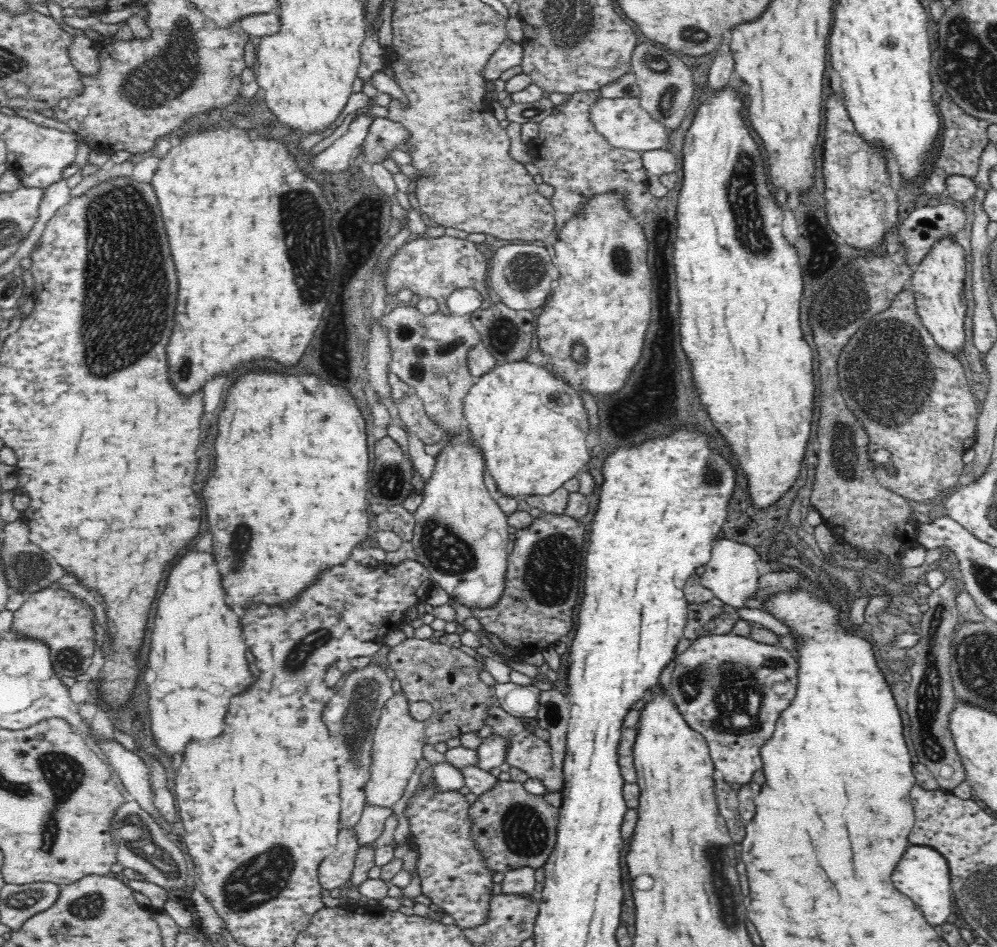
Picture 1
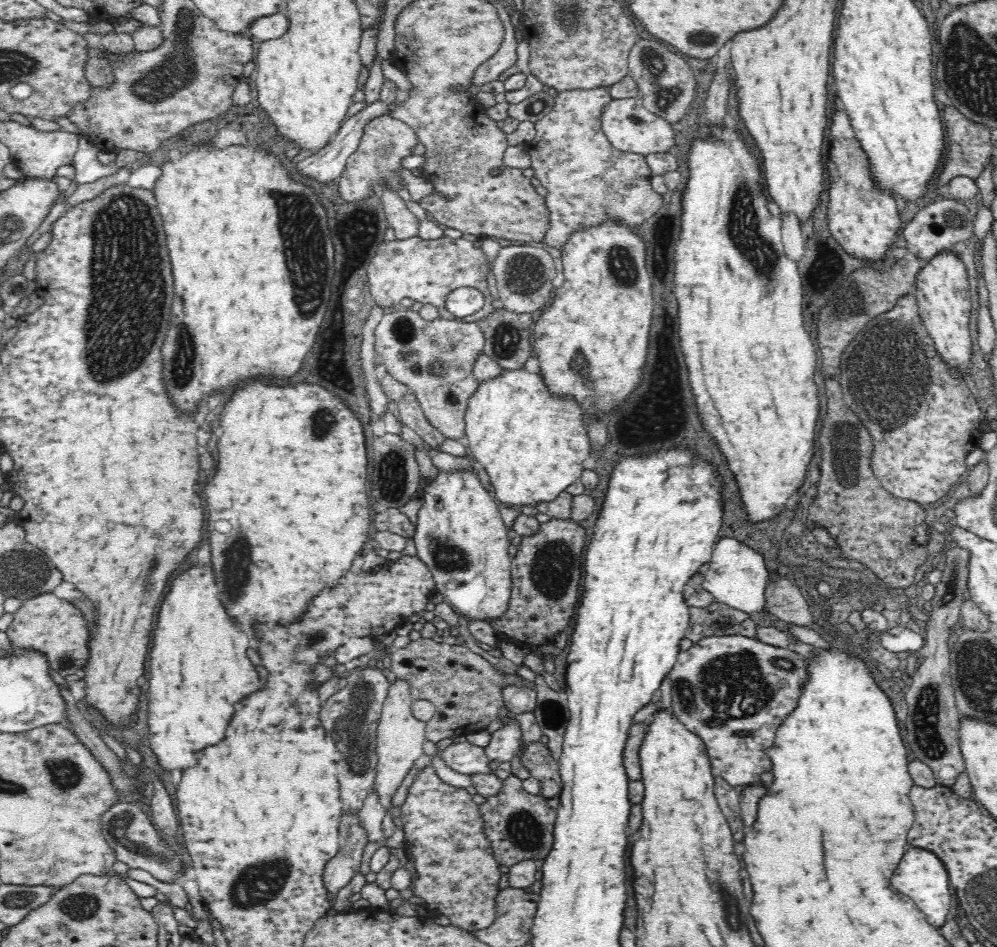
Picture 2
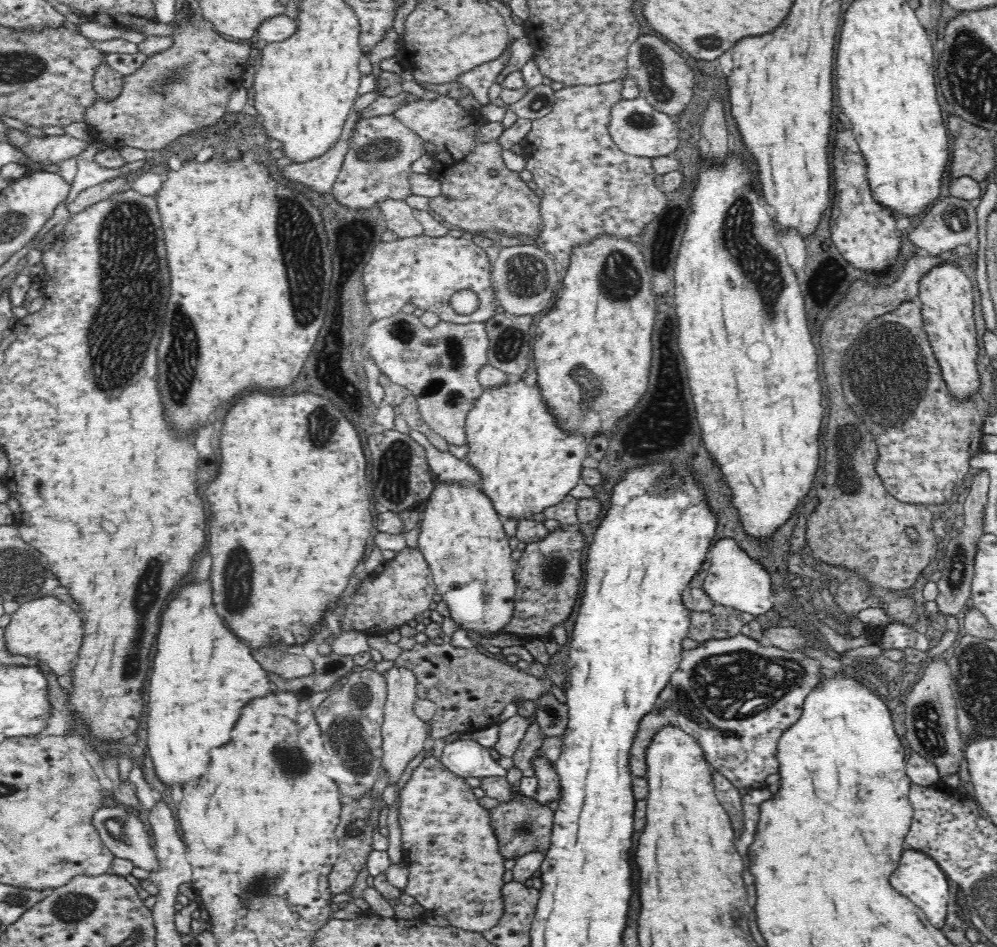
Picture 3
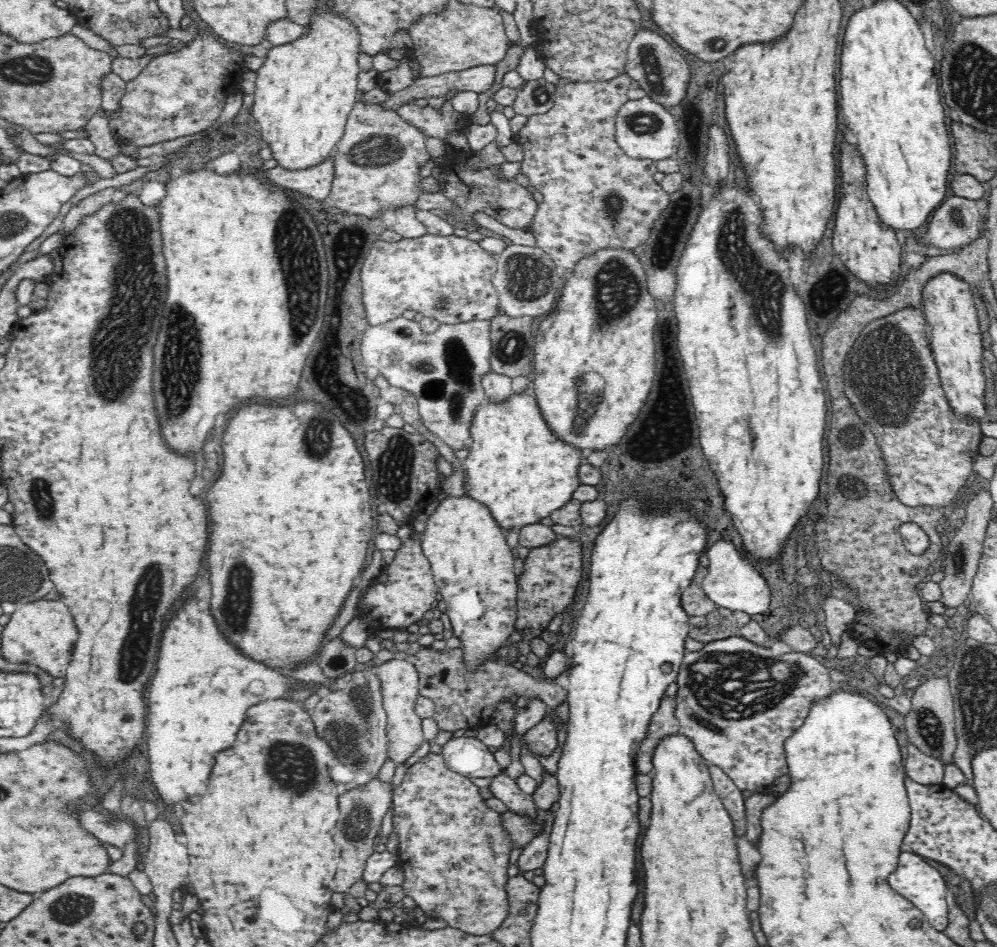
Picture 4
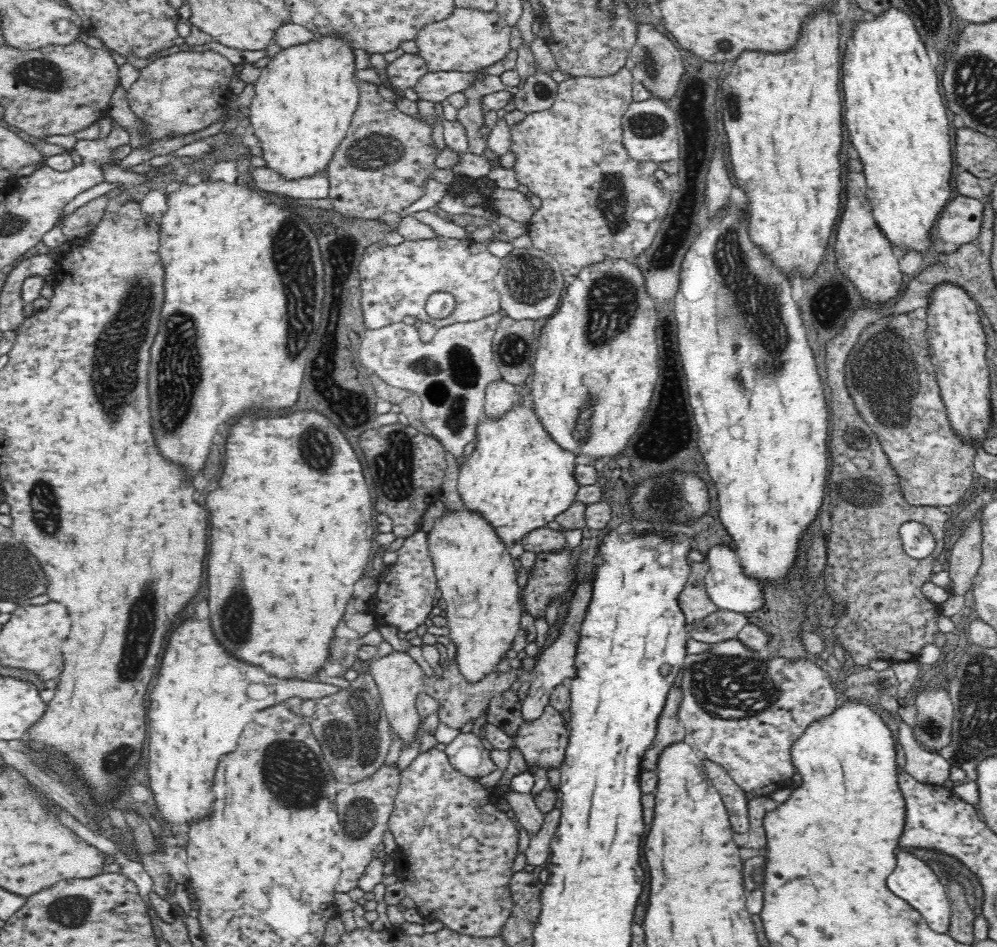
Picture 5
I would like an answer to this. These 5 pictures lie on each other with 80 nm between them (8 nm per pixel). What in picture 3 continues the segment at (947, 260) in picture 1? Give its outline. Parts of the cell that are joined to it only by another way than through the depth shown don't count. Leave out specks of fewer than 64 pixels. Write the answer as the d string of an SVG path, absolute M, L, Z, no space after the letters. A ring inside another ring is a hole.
M949 262L933 266L920 280L917 300L921 305L924 330L940 363L950 393L959 400L976 394L980 376L976 371L979 350L974 327L974 292L965 270L962 266Z

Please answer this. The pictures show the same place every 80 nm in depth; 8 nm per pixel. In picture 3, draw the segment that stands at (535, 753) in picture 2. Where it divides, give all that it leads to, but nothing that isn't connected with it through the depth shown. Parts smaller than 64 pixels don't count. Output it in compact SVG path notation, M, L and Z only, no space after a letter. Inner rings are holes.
M537 753L531 759L531 764L538 781L538 790L534 799L545 806L554 800L559 800L561 787L556 766Z

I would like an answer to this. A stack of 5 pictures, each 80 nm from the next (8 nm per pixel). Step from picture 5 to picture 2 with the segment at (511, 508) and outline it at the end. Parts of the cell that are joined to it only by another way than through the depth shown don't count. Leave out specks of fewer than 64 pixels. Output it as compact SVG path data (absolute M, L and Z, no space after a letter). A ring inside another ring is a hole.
M522 366L522 368L516 368L516 370L502 368L502 372L498 375L498 377L480 382L478 389L470 394L468 398L468 406L466 406L465 412L465 435L468 437L468 444L474 455L473 458L482 464L483 469L490 476L492 486L494 487L494 494L496 494L496 498L500 502L509 504L510 506L517 506L519 509L524 504L534 506L536 502L550 502L562 490L565 490L567 486L580 479L580 474L584 470L582 462L590 456L590 437L588 437L586 426L584 425L584 421L582 421L582 414L584 413L582 412L582 407L578 402L574 402L573 396L566 398L566 396L559 396L559 394L552 393L548 389L548 385L546 385L546 381L544 381L544 377L542 377L540 372L530 372Z

